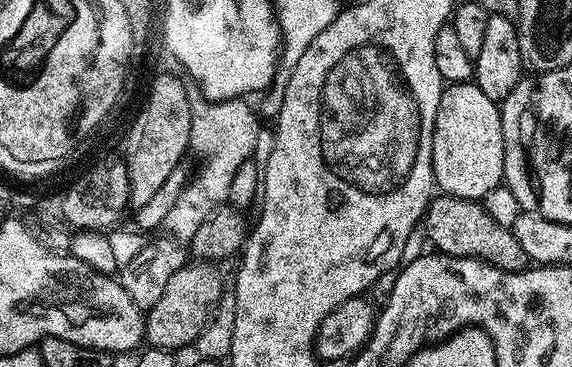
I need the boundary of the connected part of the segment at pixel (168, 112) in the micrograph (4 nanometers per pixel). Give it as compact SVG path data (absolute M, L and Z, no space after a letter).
M162 77L156 83L154 93L151 93L151 105L147 105L146 113L143 113L136 130L136 134L140 132L144 136L136 146L134 154L128 159L131 209L145 206L160 191L160 186L164 186L168 174L172 174L172 170L176 170L183 163L182 154L186 154L189 147L186 143L188 123L186 97L183 95L181 84L170 77Z

